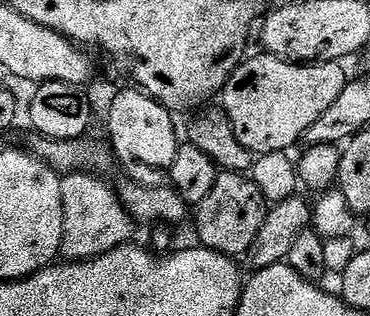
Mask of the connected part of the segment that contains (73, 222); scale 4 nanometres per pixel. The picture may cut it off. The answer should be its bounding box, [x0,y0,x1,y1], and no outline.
[60,172,134,261]

